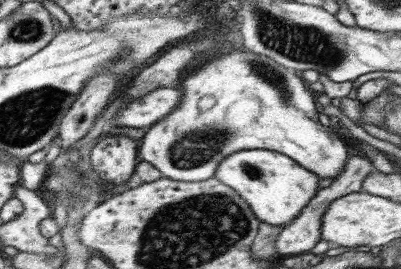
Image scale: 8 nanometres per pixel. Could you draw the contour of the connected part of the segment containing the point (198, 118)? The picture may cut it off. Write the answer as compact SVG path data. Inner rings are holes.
M240 44L227 45L214 52L213 56L205 56L201 65L191 70L185 77L184 84L181 84L183 99L178 108L149 127L143 137L139 154L143 160L154 164L163 173L163 177L184 182L200 182L214 177L219 171L220 163L227 156L238 151L265 148L291 157L300 167L320 179L333 180L342 173L349 153L343 137L334 129L320 125L312 93L304 87L303 80L294 71L284 68L284 65L267 56L250 52Z

